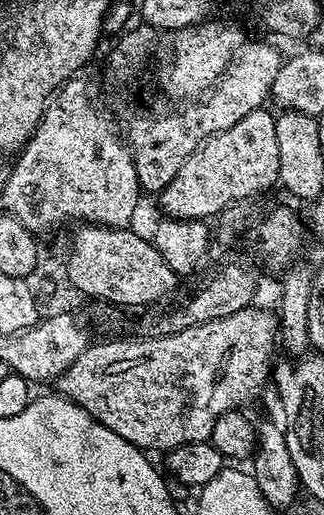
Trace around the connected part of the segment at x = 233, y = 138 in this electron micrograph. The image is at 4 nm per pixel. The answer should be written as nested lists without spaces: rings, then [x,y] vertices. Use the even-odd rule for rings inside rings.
[[[261,108],[255,112],[244,116],[242,120],[234,124],[226,132],[216,134],[210,141],[198,148],[186,164],[178,171],[178,176],[166,184],[166,188],[158,195],[160,206],[169,218],[185,218],[191,222],[197,220],[212,220],[237,204],[244,204],[247,198],[256,198],[259,194],[264,194],[273,185],[277,185],[280,177],[278,168],[278,140],[277,126],[274,114],[266,112]]]

